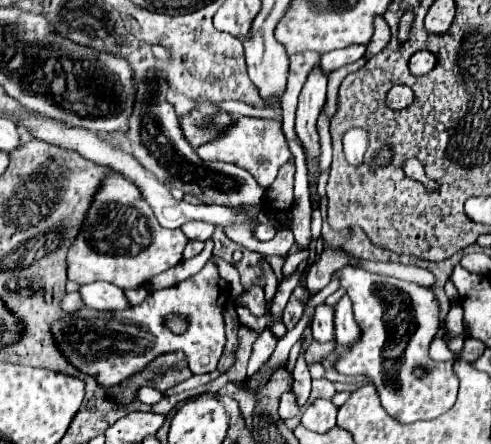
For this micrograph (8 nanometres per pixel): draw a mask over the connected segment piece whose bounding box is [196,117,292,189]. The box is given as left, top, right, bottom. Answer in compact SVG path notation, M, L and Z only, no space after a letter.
M238 117L234 125L222 133L216 141L210 141L196 149L198 157L204 161L224 161L232 165L240 165L246 171L254 173L254 179L264 185L264 189L270 187L270 183L276 179L278 167L288 162L292 153L288 149L288 143L282 133L282 123L276 119L250 119L250 117Z

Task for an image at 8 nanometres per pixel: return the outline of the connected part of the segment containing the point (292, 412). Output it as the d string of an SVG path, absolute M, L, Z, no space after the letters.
M292 391L285 392L280 397L278 413L280 419L290 419L298 414L300 407L296 403L296 396Z

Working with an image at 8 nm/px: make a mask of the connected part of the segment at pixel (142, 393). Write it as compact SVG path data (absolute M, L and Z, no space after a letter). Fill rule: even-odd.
M142 387L142 389L138 391L138 399L140 399L142 403L146 403L146 405L154 405L154 403L158 403L162 397L164 397L164 395L162 395L160 391L152 389L152 387Z

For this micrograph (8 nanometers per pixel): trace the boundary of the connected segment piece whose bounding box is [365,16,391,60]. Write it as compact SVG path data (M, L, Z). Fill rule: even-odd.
M383 16L374 19L374 33L367 45L365 58L370 59L386 47L391 39L391 32Z

